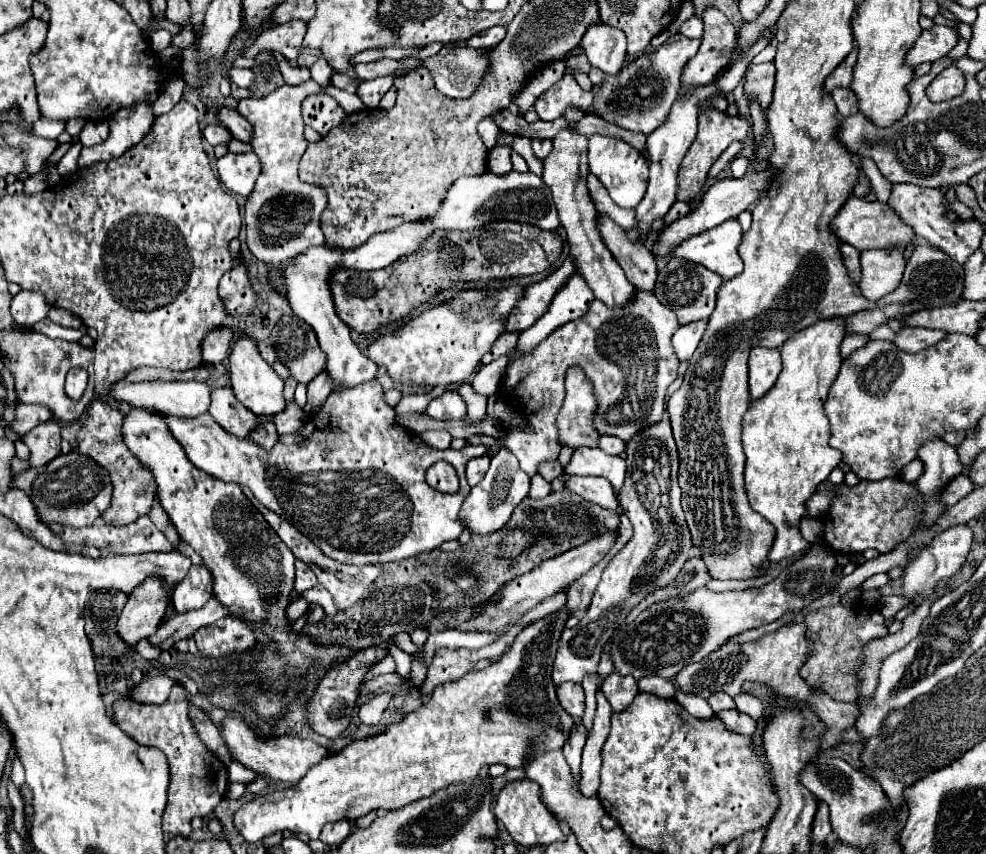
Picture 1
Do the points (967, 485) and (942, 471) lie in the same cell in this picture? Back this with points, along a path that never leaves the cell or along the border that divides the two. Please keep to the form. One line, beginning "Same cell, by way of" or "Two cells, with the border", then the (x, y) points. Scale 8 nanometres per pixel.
Two cells, with the border (945, 508), (945, 504), (940, 500), (941, 492), (944, 491), (945, 486), (951, 480), (954, 480), (954, 477), (966, 472)

